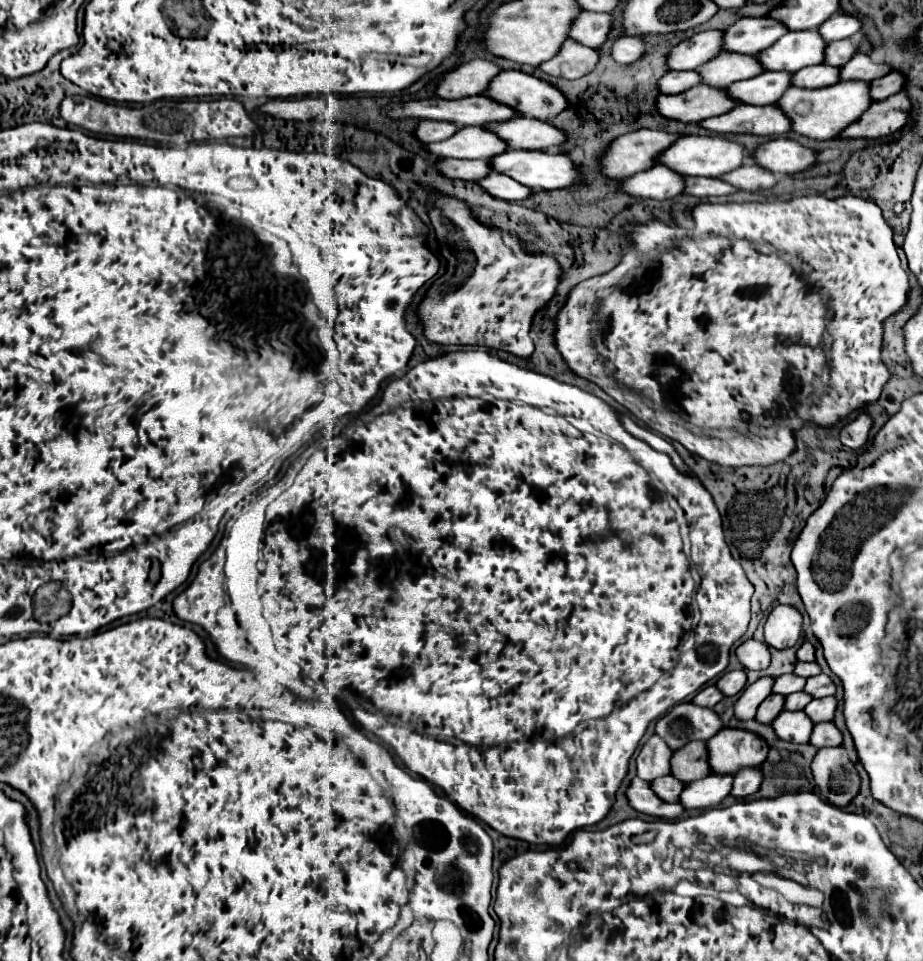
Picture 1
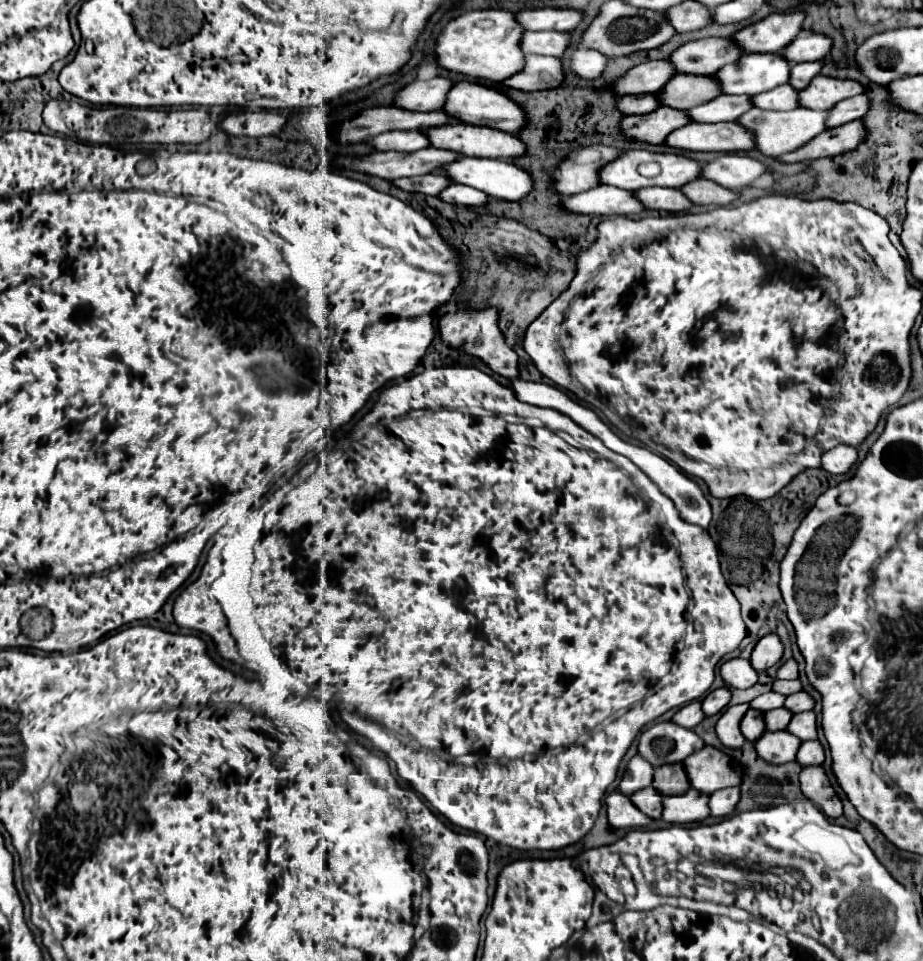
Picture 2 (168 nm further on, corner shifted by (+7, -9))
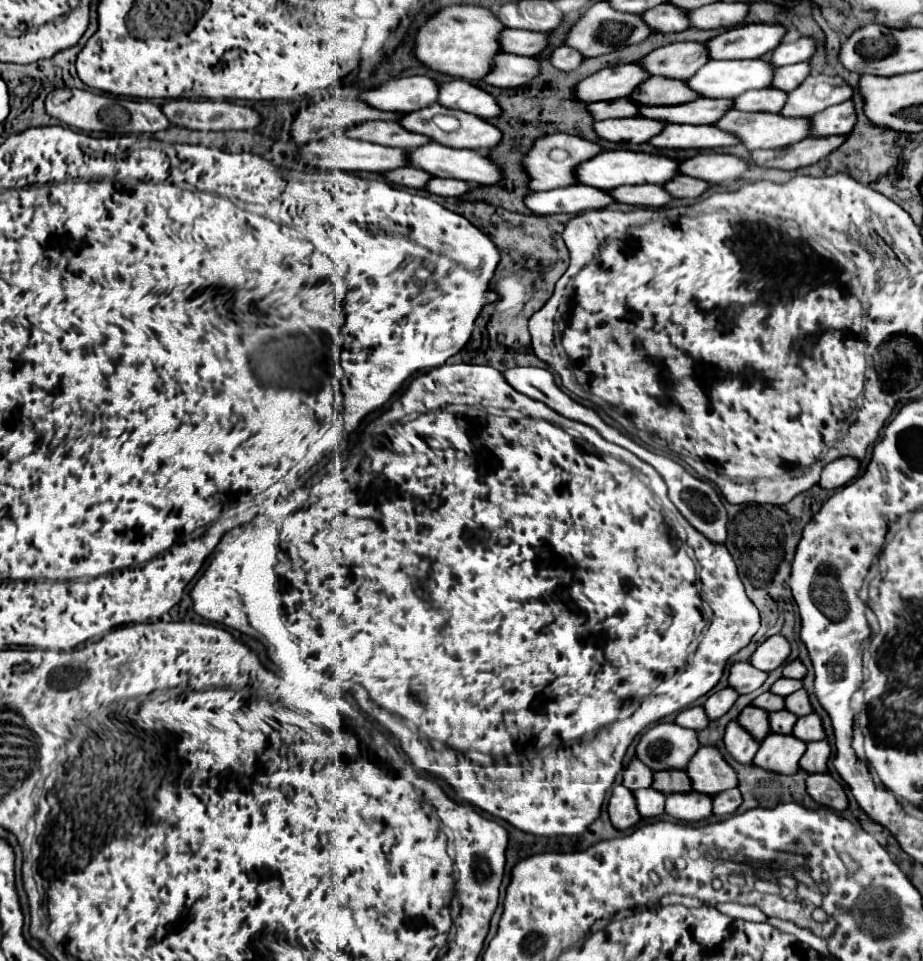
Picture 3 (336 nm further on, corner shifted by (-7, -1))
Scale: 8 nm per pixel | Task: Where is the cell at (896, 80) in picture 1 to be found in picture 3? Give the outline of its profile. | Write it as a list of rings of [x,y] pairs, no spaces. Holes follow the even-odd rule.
[[[841,102],[831,108],[825,108],[823,112],[809,118],[809,136],[813,138],[825,138],[825,136],[845,136],[855,126],[855,110],[853,102]]]

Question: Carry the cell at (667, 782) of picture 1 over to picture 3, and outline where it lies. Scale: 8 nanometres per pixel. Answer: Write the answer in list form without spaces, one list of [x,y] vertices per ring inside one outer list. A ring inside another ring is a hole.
[[[653,788],[639,790],[633,794],[637,802],[637,810],[643,818],[655,818],[661,816],[665,810],[665,796],[661,792],[655,792]]]

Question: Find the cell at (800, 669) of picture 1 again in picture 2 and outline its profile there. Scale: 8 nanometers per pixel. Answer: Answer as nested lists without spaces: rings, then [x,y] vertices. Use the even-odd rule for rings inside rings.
[[[797,678],[797,680],[775,680],[775,684],[773,684],[773,690],[775,690],[775,692],[781,692],[781,694],[785,694],[785,696],[799,692],[801,688],[803,688],[803,684],[801,684],[799,678]]]

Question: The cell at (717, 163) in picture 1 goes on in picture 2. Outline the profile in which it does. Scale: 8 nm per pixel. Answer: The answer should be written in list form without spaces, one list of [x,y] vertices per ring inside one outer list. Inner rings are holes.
[[[627,150],[623,156],[619,156],[613,164],[601,170],[601,182],[603,184],[613,184],[618,188],[629,191],[637,191],[645,186],[663,186],[663,184],[673,184],[669,188],[683,188],[691,180],[697,180],[701,176],[703,164],[687,158],[683,154],[669,154],[669,152],[647,152],[647,150]]]

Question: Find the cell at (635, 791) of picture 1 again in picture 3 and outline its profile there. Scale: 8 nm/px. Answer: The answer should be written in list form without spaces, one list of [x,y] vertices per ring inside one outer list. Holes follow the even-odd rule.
[[[623,786],[613,788],[613,794],[607,804],[607,812],[609,812],[609,820],[611,820],[613,828],[617,828],[617,830],[627,830],[641,820],[639,812],[635,808],[633,792]]]

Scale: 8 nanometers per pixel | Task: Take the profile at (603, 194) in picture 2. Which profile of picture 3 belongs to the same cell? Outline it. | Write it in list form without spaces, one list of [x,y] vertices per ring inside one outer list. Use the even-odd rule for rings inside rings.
[[[581,184],[545,190],[545,192],[529,192],[525,196],[525,206],[539,216],[545,214],[579,214],[587,210],[599,210],[611,204],[603,190],[585,188]]]

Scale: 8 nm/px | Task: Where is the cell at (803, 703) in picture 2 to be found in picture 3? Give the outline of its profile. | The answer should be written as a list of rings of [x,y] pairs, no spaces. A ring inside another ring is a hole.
[[[797,690],[791,696],[785,698],[785,708],[789,712],[793,712],[795,716],[807,716],[813,712],[811,704],[809,704],[809,694],[805,690]]]

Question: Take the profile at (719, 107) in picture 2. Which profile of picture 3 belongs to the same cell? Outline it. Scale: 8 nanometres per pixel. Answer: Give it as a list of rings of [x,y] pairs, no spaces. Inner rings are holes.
[[[697,98],[677,106],[643,106],[639,108],[639,116],[667,124],[715,124],[715,120],[719,120],[719,116],[729,110],[727,104],[731,104],[731,100]]]

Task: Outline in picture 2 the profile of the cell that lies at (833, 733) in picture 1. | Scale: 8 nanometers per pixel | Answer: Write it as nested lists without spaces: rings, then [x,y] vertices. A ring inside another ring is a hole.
[[[809,740],[809,742],[803,742],[799,752],[797,752],[797,762],[801,766],[807,766],[807,764],[823,764],[825,760],[825,750],[821,746],[819,740]]]

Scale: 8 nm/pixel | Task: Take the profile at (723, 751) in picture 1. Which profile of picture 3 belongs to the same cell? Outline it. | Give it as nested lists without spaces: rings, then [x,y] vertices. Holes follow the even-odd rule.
[[[699,748],[685,772],[691,778],[691,786],[697,788],[695,792],[707,796],[715,796],[737,786],[735,770],[723,760],[717,748]]]

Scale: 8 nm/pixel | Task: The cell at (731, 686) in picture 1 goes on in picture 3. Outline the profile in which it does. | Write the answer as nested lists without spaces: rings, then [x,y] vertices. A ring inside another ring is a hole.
[[[729,686],[723,688],[723,690],[719,690],[719,692],[715,692],[715,694],[711,694],[711,696],[707,698],[707,702],[703,704],[707,718],[709,718],[709,720],[717,720],[717,718],[721,718],[723,714],[727,714],[729,708],[735,704],[737,696],[739,696],[739,694],[737,694],[733,688],[729,688]]]

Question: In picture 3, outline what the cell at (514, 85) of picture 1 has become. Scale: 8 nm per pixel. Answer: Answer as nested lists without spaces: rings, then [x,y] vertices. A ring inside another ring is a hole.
[[[451,80],[451,82],[441,84],[437,102],[445,108],[463,110],[479,118],[491,118],[501,112],[501,108],[497,106],[491,94],[483,92],[481,88],[473,86],[467,80]]]

